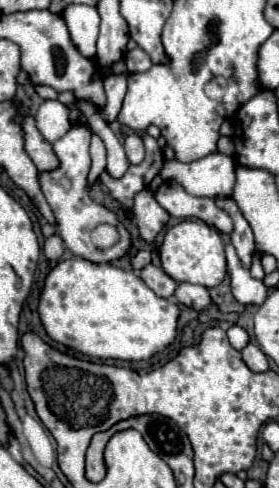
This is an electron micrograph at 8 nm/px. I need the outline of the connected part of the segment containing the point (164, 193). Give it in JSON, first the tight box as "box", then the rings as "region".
{"box":[155,180,233,234],"region":[[[167,180],[155,192],[157,202],[175,218],[199,218],[205,224],[217,228],[219,232],[231,234],[233,222],[229,214],[215,206],[211,198],[197,198],[183,190],[181,184]]]}

